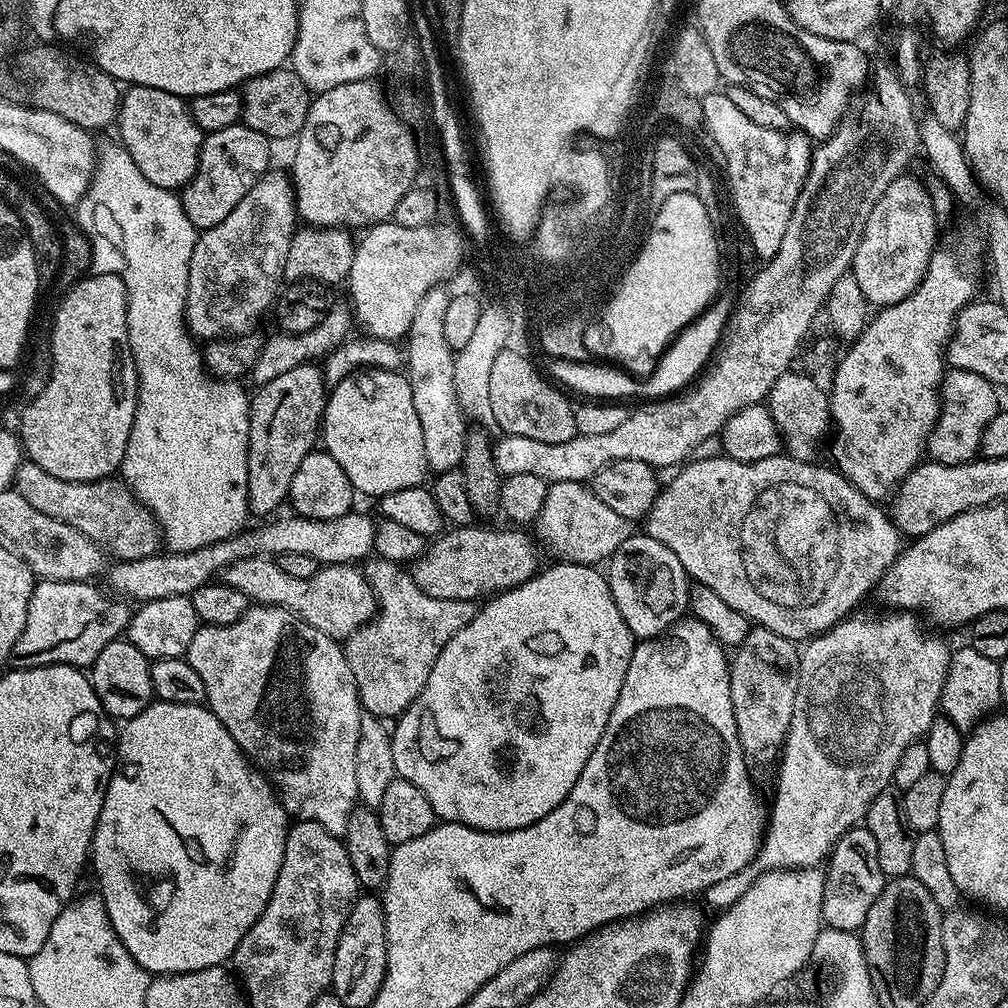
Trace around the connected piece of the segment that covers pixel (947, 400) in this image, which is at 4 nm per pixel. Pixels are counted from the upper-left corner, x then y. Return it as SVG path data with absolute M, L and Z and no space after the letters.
M952 368L944 377L940 386L940 416L928 435L927 455L937 464L964 464L967 460L977 459L982 442L982 432L990 426L990 418L994 418L1002 410L997 385L991 384L982 374L974 374L970 370Z

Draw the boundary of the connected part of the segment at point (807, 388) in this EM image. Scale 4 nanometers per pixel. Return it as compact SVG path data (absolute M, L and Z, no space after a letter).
M800 370L783 372L778 382L774 382L774 386L768 391L766 405L780 432L783 451L795 460L815 461L820 443L823 440L825 443L833 427L832 411L828 405L828 392L825 385L819 380L813 380L811 375Z

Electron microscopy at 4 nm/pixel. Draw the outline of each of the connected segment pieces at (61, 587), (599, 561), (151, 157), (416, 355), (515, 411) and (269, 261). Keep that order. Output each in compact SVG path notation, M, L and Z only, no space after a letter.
M40 580L30 594L26 626L22 626L18 642L14 642L11 667L37 668L69 664L72 668L84 670L92 665L98 654L102 654L107 644L121 639L128 627L129 605L123 599L109 594L103 587L95 588L94 585L83 580Z
M584 482L549 484L546 502L542 502L542 510L534 521L535 528L535 539L547 555L549 552L556 556L552 558L565 564L593 566L603 565L614 554L614 550L618 550L618 546L622 546L622 542L634 534L633 521L610 510Z
M134 84L125 87L114 128L115 131L120 131L119 143L123 144L124 149L130 154L134 166L138 166L138 170L142 170L142 175L150 182L154 182L154 186L180 190L194 178L206 133L200 129L198 122L194 122L192 109L186 103L185 97L175 96L166 90L154 90L154 86Z
M444 286L431 288L420 299L406 337L406 375L414 394L414 410L418 414L418 422L422 422L422 446L426 446L426 462L432 474L461 467L470 431L459 406L458 394L455 393L454 349L446 342L446 306L450 299L450 292L446 289Z
M507 350L498 353L490 366L488 382L495 427L501 433L518 438L535 438L538 442L570 442L570 438L578 435L573 401L568 401L569 397L524 356L523 351Z
M269 170L248 191L246 198L218 222L218 226L205 228L197 235L196 245L190 254L190 282L186 294L184 320L193 337L200 342L222 340L233 336L246 336L264 316L264 311L273 307L282 287L286 253L290 250L292 233L297 231L296 193L292 191L289 173Z

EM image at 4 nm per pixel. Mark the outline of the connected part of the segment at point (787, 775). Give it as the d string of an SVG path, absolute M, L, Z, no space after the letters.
M884 610L881 616L860 615L849 615L827 632L813 636L803 645L800 652L798 690L794 694L794 714L790 718L790 730L788 737L784 740L782 755L778 760L780 781L776 784L776 797L772 800L772 808L770 804L770 823L764 829L764 842L758 853L762 866L766 870L817 867L831 853L840 836L846 834L851 828L857 827L867 817L870 802L874 802L874 798L878 798L878 794L882 794L885 788L892 784L894 766L898 766L898 758L902 758L906 746L923 741L928 735L933 720L937 719L940 695L943 692L943 683L948 679L953 649L948 649L948 644L942 637L927 632L924 629L925 621L915 611Z

